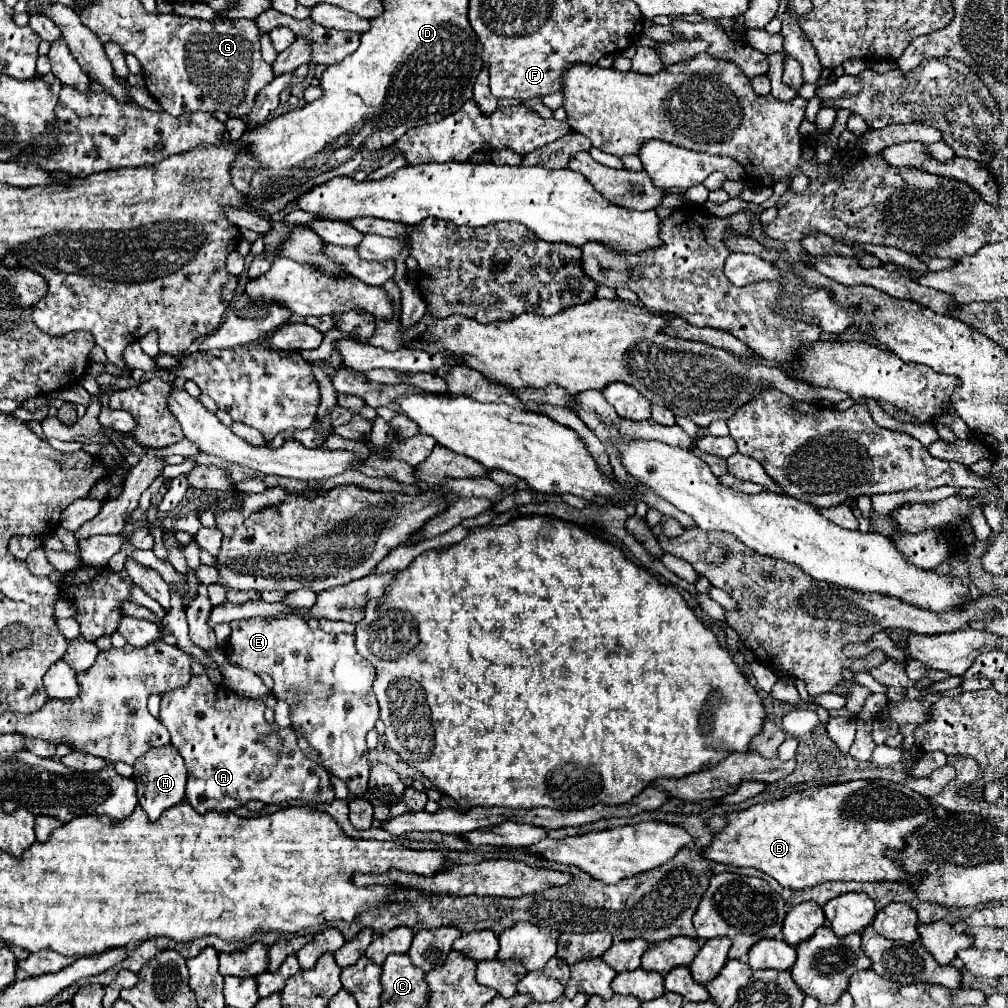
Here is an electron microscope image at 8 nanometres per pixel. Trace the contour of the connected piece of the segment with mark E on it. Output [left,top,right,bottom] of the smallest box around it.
[226,618,378,796]

